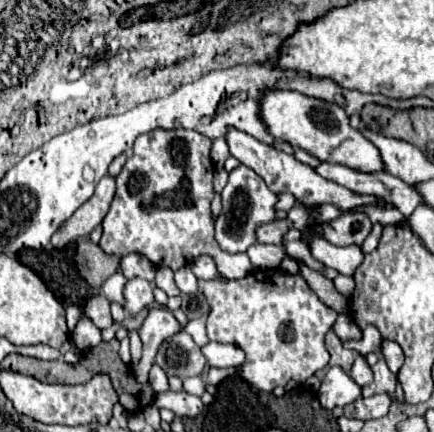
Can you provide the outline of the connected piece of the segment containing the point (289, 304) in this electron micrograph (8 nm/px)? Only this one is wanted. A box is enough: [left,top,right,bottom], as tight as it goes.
[198,269,338,391]

